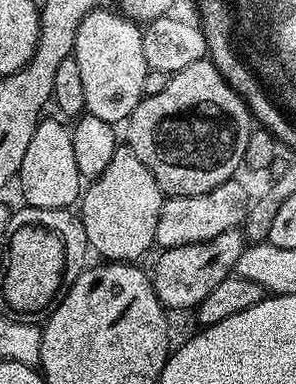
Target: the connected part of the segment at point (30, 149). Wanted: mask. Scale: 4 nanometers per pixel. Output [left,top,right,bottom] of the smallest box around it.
[18,117,82,210]

